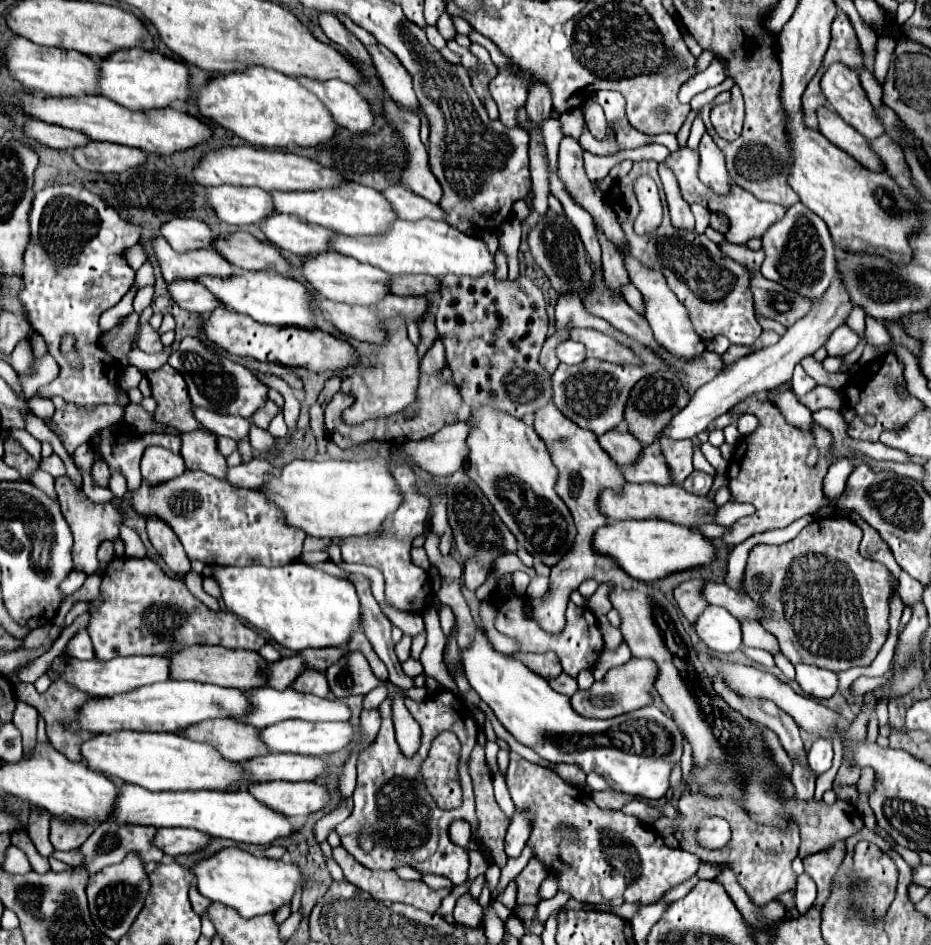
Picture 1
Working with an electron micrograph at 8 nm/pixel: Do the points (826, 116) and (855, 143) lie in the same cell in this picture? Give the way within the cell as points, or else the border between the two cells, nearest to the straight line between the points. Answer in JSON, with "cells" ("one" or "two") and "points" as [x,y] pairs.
{"cells":"one","points":[[838,130]]}

